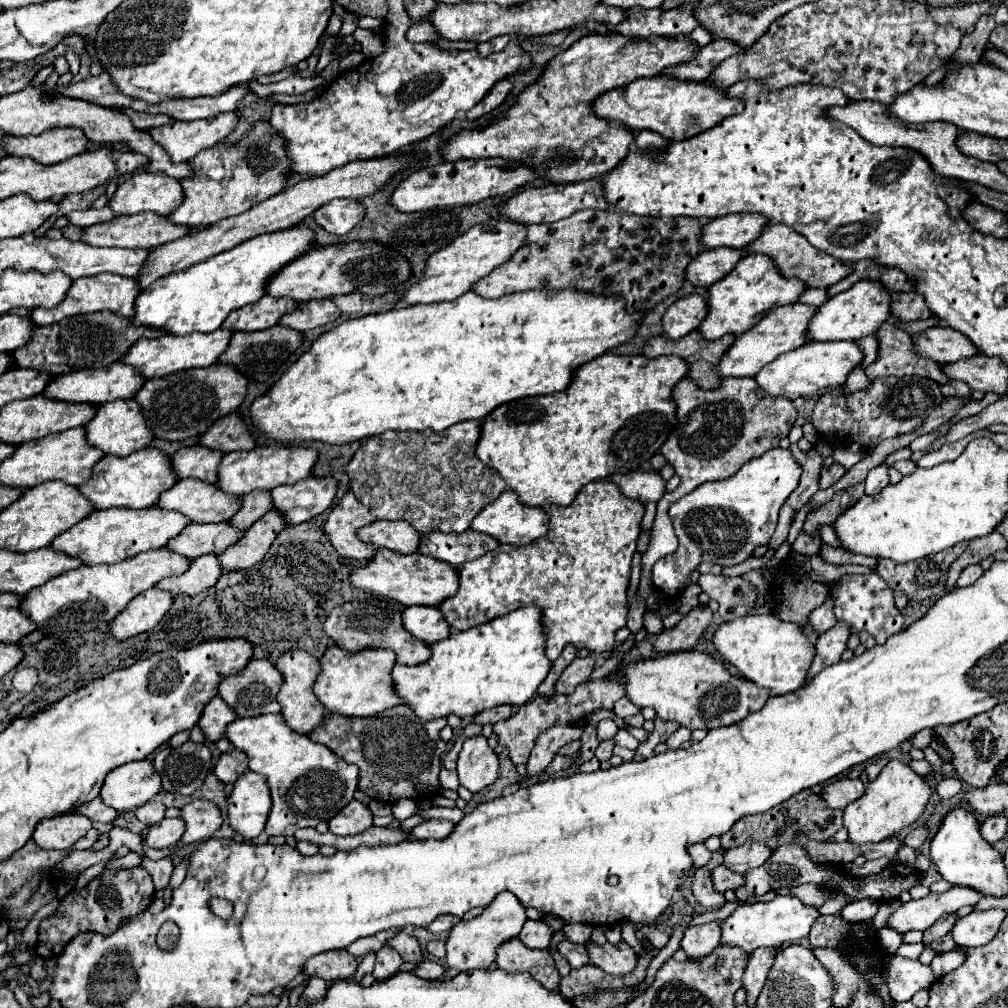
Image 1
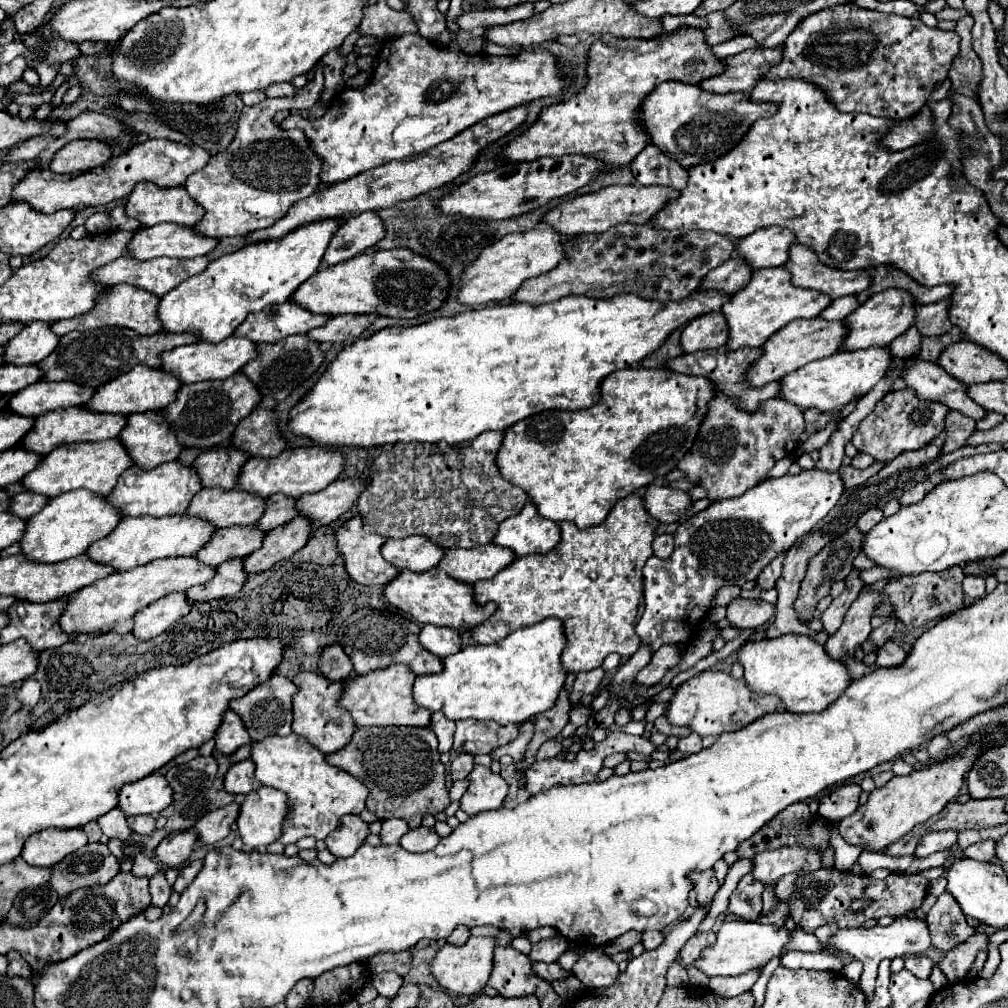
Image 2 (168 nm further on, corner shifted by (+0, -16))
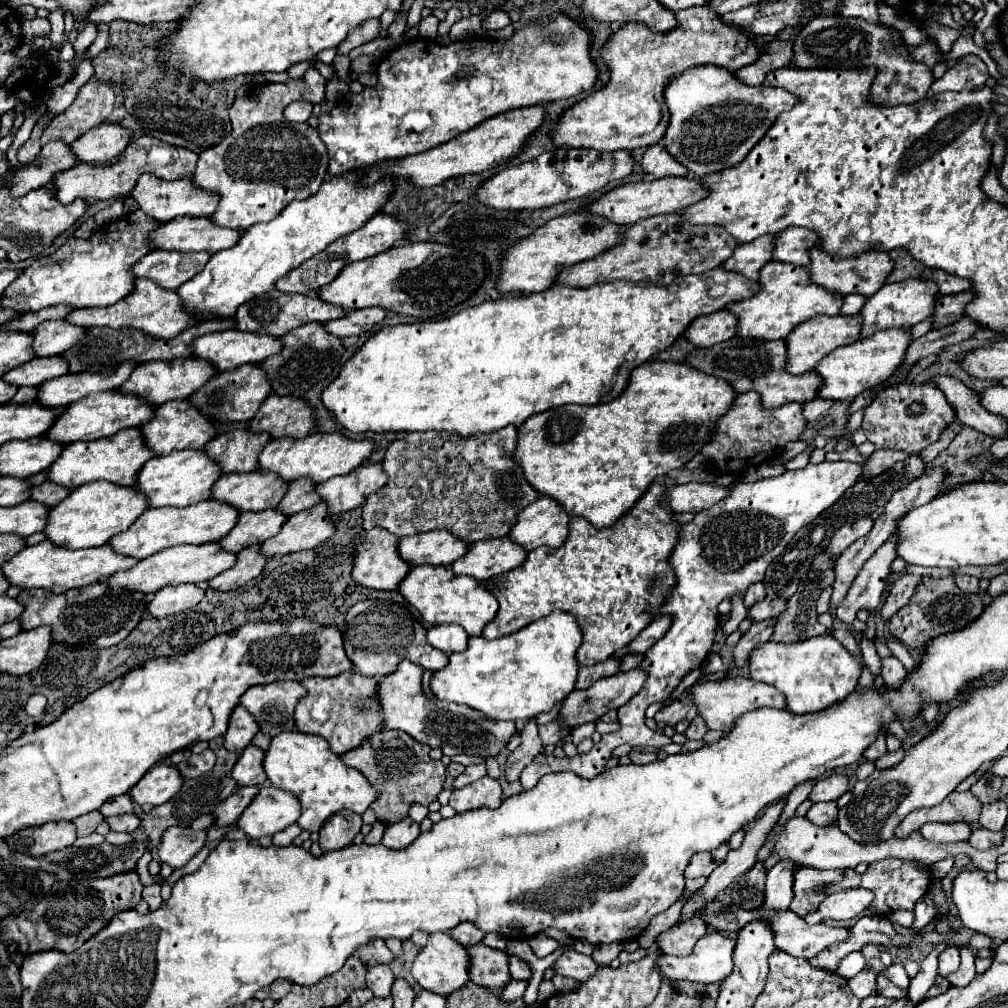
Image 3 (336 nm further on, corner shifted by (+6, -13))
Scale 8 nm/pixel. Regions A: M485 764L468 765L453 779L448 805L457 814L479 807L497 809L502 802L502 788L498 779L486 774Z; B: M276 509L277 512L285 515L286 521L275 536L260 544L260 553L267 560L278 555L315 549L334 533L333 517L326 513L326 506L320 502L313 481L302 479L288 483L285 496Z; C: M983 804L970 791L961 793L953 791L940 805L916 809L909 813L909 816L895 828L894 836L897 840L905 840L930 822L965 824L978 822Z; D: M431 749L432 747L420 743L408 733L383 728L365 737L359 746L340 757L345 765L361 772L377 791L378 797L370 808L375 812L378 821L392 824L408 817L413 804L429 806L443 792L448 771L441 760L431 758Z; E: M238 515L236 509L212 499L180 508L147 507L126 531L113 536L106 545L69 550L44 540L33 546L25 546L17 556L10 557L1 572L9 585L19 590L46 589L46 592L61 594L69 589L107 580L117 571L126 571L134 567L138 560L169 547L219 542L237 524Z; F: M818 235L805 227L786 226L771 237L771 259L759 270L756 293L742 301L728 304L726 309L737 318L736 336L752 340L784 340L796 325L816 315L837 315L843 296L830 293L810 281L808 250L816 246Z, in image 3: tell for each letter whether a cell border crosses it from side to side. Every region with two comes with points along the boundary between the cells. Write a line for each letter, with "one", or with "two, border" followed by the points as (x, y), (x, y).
A: two, border (486, 774), (469, 782), (453, 790)
B: two, border (320, 502), (302, 510), (285, 517)
C: one
D: one
E: two, border (107, 544), (116, 552), (127, 557), (131, 556), (137, 560)
F: two, border (771, 259), (789, 263), (807, 268)

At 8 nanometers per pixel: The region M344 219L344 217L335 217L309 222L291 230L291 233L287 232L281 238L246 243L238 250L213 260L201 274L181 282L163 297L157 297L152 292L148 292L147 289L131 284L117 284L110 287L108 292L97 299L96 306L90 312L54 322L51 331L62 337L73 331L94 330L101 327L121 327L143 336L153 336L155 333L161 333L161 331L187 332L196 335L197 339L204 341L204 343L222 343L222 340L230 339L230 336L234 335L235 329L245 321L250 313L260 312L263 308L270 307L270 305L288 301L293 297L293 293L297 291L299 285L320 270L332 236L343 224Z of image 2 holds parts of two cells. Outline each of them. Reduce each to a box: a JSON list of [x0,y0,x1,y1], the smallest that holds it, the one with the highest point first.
[[158,217,344,343],[51,284,164,337]]

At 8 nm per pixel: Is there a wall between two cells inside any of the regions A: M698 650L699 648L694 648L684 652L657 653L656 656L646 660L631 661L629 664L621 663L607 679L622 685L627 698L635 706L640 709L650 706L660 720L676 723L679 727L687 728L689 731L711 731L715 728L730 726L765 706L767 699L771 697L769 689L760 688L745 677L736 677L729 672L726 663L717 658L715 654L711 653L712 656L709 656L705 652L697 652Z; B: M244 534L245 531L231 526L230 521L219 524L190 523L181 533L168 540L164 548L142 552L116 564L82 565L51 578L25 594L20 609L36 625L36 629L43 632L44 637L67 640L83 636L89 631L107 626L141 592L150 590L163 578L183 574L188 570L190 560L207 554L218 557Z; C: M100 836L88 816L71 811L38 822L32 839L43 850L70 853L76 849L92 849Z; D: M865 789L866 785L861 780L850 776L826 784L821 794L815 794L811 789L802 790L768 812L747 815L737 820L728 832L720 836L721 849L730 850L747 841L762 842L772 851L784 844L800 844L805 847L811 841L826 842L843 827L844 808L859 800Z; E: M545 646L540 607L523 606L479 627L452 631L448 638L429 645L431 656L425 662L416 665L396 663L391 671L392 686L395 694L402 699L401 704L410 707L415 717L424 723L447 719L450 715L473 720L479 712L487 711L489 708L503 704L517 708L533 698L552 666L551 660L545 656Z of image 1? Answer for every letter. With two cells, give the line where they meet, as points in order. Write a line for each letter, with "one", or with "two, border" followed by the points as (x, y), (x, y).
A: one
B: two, border (164, 546), (166, 549), (190, 559)
C: two, border (91, 826), (85, 835), (67, 852)
D: two, border (819, 795), (831, 807), (843, 810)
E: one

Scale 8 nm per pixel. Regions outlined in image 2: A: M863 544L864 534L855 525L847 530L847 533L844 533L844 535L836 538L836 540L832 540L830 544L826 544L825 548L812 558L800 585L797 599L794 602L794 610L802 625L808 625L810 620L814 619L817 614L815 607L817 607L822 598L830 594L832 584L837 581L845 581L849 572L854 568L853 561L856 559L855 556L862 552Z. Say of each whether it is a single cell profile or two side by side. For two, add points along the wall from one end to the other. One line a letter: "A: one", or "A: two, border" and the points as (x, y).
A: one

